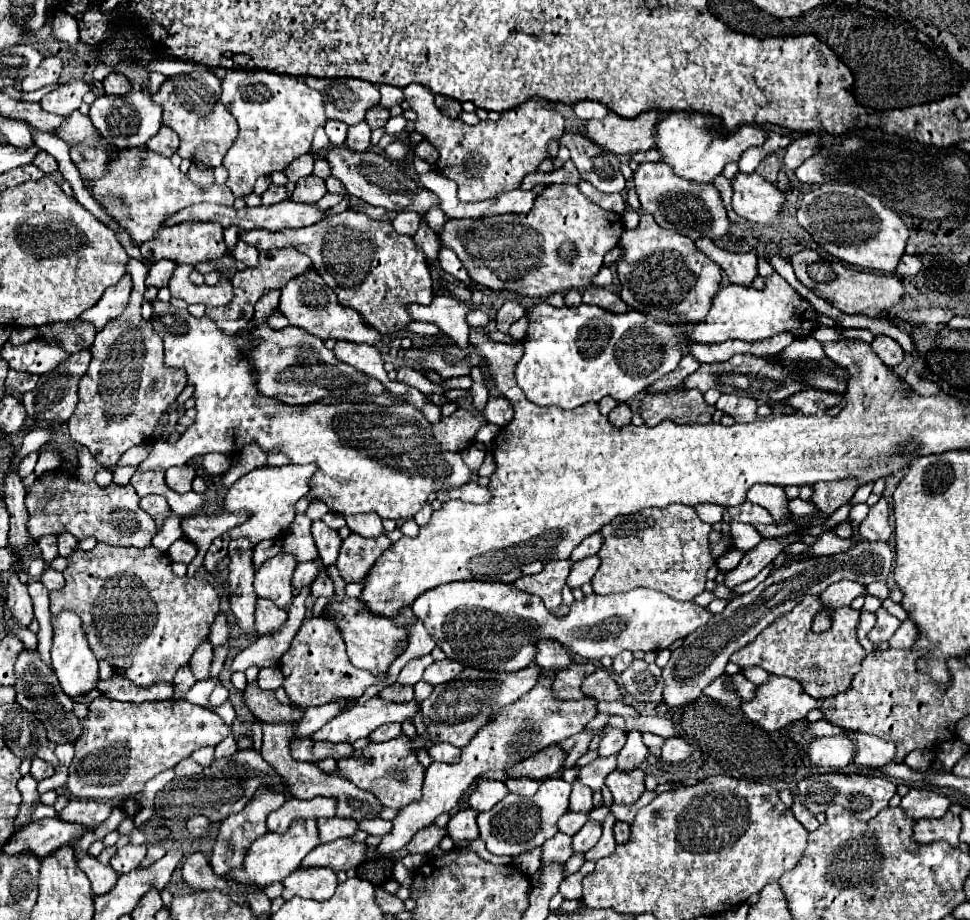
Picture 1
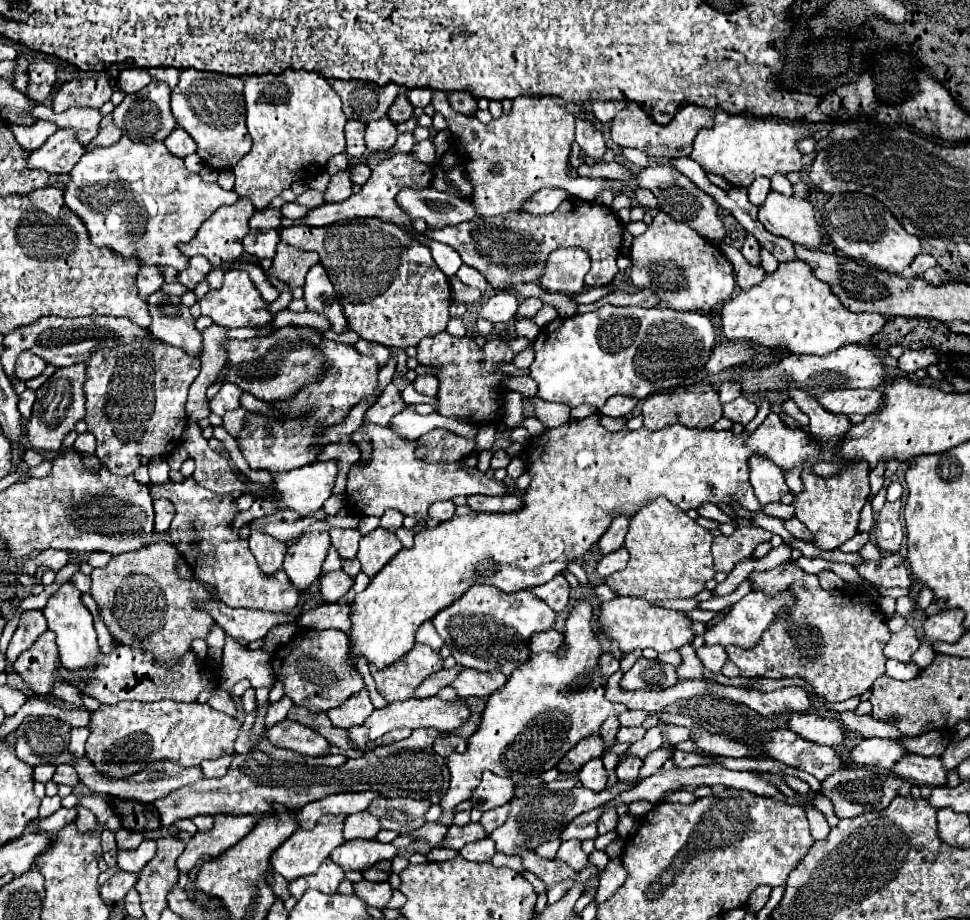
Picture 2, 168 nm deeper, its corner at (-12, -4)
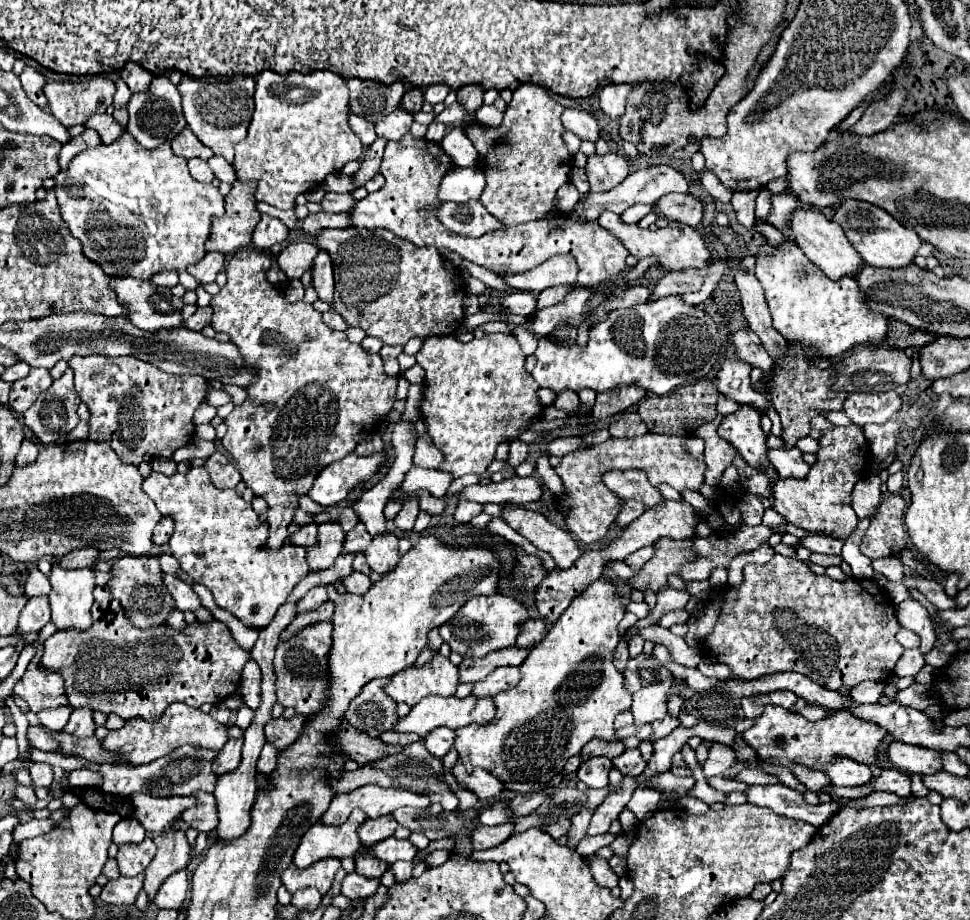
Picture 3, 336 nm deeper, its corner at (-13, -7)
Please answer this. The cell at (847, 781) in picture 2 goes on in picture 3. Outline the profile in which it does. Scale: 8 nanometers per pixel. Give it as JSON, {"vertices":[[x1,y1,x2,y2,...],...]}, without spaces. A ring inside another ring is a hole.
{"vertices":[[895,768,883,770,879,776,873,776,873,780,869,784,875,790,893,792,893,794,897,794,901,798,907,798,911,794,911,778,905,772,899,772]]}

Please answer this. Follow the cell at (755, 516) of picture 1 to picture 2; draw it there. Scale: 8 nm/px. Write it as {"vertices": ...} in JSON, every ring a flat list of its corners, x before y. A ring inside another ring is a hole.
{"vertices":[[796,517,792,519,782,519,782,525,796,537,802,541,810,541,810,531,804,527,804,523,800,523]]}

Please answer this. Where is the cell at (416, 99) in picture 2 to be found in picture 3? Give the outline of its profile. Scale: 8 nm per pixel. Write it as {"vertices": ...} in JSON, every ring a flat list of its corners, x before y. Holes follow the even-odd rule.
{"vertices":[[435,84,435,86,427,86,425,88,425,102,429,104,439,104,445,100,445,96,451,92,451,88,447,88,447,84]]}

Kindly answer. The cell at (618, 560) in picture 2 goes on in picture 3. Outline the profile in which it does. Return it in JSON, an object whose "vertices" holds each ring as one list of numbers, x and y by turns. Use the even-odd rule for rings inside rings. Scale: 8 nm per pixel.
{"vertices":[[647,546,647,548,641,548,641,550,637,550,637,552,633,552,633,554,629,554,627,558,625,558,625,564,629,564,631,568,635,568,635,570,639,570,647,560,651,560,651,556,655,554,655,546]]}

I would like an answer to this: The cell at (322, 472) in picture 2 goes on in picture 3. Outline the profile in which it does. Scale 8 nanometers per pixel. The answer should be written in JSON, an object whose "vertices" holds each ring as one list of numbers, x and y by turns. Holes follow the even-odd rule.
{"vertices":[[375,452,369,456,349,454,343,460,323,468,323,472,315,478,313,488,309,490,309,498,321,506,335,506,343,502,353,488,367,484,373,476,377,476,383,464,387,464,385,452]]}

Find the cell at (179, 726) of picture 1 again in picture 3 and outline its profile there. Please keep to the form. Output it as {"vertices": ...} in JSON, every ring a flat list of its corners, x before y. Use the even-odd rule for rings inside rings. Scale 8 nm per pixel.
{"vertices":[[171,704,167,708,167,712,155,720,155,722,147,722,141,718,135,720,127,720,127,724,121,730,113,730,109,732,109,736,103,740,103,748,105,750,113,750,113,748,133,748,133,752,127,752,127,760,133,766,139,764,149,764,153,760,157,760,159,756,167,756,169,752,173,752,175,748,183,746,183,744,195,744,197,748,209,748,209,750,221,750,227,742,227,726,215,722,209,714,203,714,199,708,191,708,187,704]]}

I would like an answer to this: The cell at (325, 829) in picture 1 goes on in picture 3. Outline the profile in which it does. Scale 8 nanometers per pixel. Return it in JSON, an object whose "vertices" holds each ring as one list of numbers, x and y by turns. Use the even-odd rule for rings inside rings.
{"vertices":[[379,816,379,818,369,818,361,828,359,828,359,838,363,844,377,844,379,840,387,840,393,836,397,830,397,820,393,816]]}

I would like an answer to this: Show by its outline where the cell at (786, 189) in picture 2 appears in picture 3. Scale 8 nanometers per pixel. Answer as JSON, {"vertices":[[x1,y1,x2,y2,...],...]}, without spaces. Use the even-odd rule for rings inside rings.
{"vertices":[[775,194,773,198,771,198,771,212,769,212,769,216,767,216,767,222,771,224,771,226,775,226,777,230,781,230,783,234,787,234,787,222,789,222,789,216,791,216,791,212,795,212,799,208,799,200,795,198,795,196,791,196,791,194]]}

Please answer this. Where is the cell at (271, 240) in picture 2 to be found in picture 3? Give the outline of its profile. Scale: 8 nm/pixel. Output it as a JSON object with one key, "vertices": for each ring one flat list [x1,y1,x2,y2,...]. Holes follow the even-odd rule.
{"vertices":[[261,216,261,222,257,224,253,232,253,246,259,250,269,250,273,244,279,244,287,238,289,230,279,218]]}

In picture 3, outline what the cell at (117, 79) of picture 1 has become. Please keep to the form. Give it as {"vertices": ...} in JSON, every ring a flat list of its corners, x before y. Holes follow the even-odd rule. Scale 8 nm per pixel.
{"vertices":[[127,62,127,66,121,70,121,78,125,80,125,84,129,86,131,92,143,92,145,88,149,88,153,74,147,72,141,64]]}

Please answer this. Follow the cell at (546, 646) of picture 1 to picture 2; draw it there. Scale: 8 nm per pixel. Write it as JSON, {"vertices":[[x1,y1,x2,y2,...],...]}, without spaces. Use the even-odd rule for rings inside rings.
{"vertices":[[556,629,534,633,534,635,530,637,530,651,532,651,532,653,548,651,548,653,556,653,556,655,560,655,560,657,562,657,562,655,566,653,564,635,562,635,562,633,558,633]]}

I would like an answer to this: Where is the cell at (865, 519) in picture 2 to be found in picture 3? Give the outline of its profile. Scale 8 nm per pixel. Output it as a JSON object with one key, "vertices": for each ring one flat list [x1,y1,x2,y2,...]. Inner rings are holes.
{"vertices":[[877,474,867,476,867,480,859,480,855,484,855,492,851,496,851,506,857,512,859,518,871,516,881,500,881,490,879,490,881,478]]}

